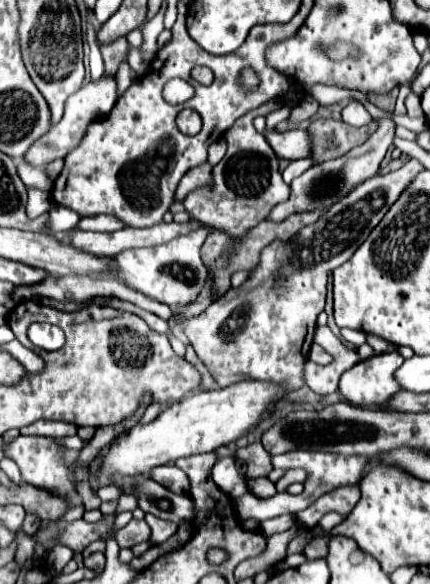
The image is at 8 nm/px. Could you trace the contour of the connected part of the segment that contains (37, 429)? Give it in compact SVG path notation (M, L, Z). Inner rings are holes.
M40 420L40 422L34 422L26 428L20 430L20 434L30 434L30 436L52 436L52 438L64 438L64 436L74 436L78 430L74 424L62 422L62 421L51 421L51 420Z

